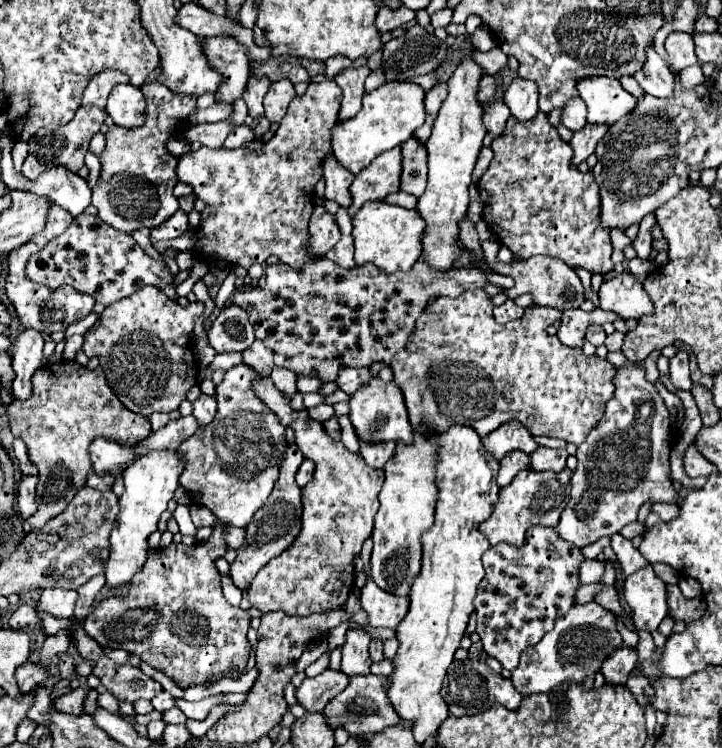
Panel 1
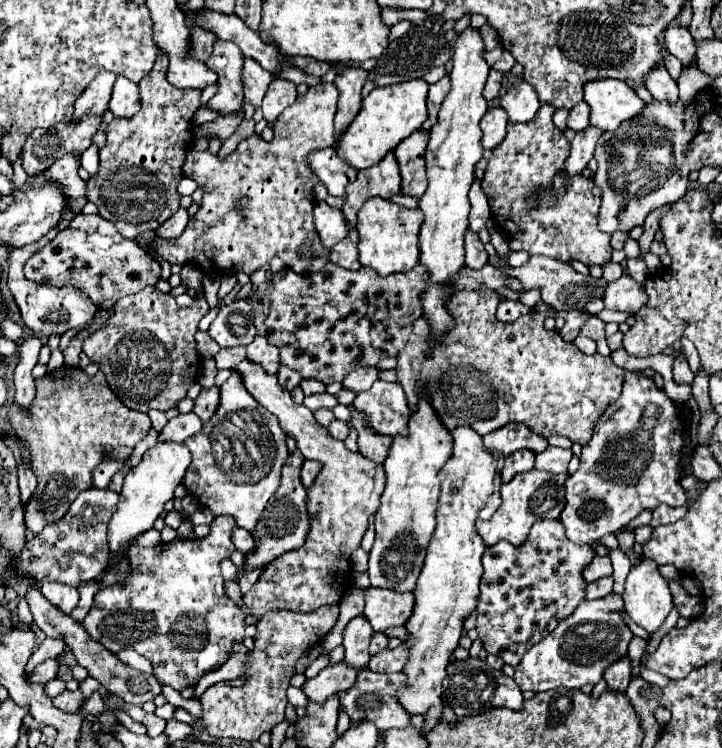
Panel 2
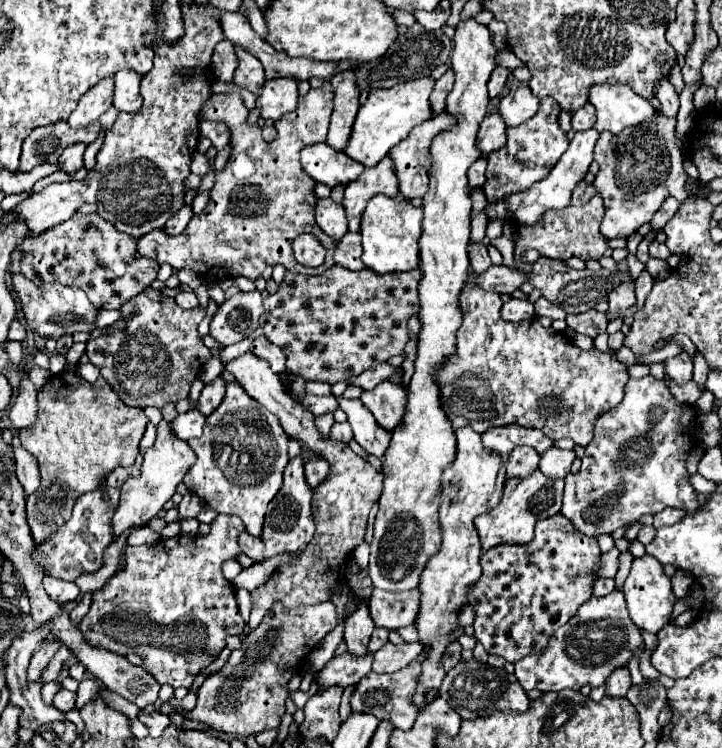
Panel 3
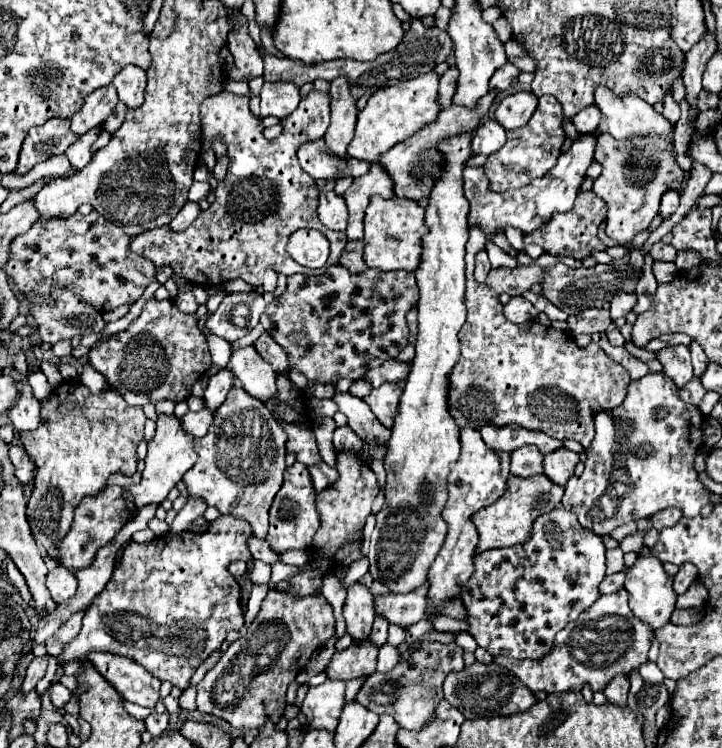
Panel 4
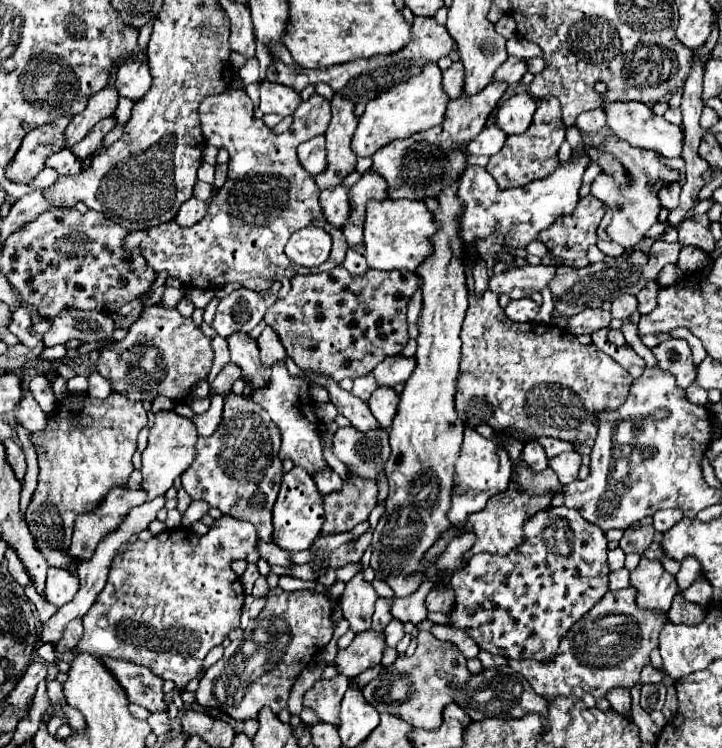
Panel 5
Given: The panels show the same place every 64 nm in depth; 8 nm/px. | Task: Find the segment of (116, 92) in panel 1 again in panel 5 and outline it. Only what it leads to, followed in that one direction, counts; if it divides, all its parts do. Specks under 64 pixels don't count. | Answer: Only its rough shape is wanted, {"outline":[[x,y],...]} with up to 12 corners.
{"outline":[[128,60],[120,66],[116,90],[140,100],[152,86],[148,64]]}

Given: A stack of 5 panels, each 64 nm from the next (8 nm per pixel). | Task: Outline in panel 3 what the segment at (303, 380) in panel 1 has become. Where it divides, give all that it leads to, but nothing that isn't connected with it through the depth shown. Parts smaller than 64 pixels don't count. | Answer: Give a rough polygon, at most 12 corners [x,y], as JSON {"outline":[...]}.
{"outline":[[306,382],[306,394],[330,396],[332,386]]}

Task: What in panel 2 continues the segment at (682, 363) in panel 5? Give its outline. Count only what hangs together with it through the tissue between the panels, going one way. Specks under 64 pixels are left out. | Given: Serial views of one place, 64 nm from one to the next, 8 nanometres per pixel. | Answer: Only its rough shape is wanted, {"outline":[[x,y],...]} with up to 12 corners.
{"outline":[[684,354],[674,358],[672,374],[676,384],[692,384]]}

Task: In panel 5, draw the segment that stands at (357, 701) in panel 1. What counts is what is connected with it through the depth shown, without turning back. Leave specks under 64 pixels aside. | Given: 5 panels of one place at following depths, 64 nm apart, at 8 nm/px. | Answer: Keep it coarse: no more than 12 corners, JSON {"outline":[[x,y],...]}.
{"outline":[[452,642],[416,652],[364,686],[378,712],[436,730],[470,678]]}

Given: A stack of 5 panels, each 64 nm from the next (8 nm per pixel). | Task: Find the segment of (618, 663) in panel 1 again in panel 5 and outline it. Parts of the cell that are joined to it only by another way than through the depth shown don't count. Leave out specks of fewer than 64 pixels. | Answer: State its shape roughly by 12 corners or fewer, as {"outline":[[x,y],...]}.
{"outline":[[614,688],[606,698],[618,714],[632,720],[628,688]]}

